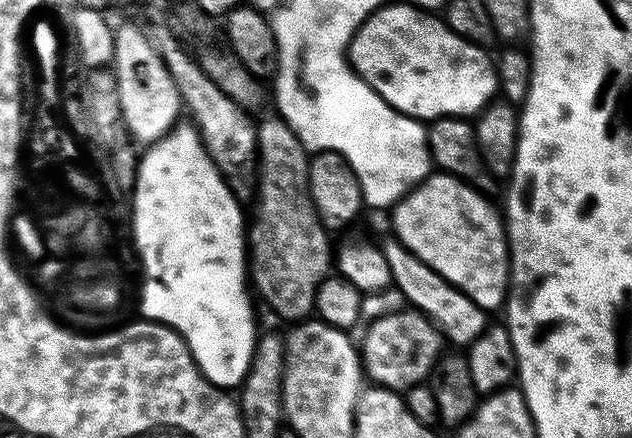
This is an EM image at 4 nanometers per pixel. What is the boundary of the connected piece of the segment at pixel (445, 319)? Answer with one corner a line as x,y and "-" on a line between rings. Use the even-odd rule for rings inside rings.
395,244
385,252
387,263
391,270
394,285
405,294
406,298
418,311
421,311
440,331
444,337
455,344
465,347
472,345
484,333
485,316
482,310
469,298
462,289
455,287
442,279
437,272
413,256
402,245

